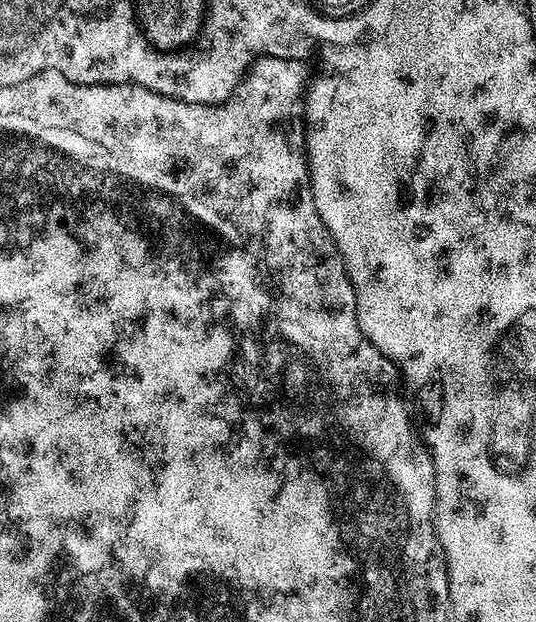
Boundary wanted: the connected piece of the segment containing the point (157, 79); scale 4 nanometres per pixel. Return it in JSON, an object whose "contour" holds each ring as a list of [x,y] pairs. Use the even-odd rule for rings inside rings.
{"contour":[[[216,44],[200,51],[185,51],[180,56],[155,55],[147,60],[135,60],[135,76],[143,76],[143,86],[149,91],[186,104],[224,104],[244,79],[245,65],[239,52],[231,51],[231,44]]]}

